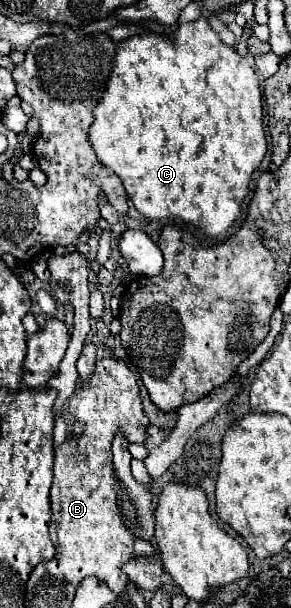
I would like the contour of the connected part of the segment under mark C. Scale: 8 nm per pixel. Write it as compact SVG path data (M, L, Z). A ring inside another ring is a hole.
M200 17L198 21L182 23L176 29L174 37L170 37L170 39L162 39L158 35L148 35L148 33L124 39L118 45L116 57L114 57L114 69L112 69L108 79L110 81L106 83L106 93L102 95L102 99L98 101L98 107L94 109L94 121L92 121L90 131L88 131L90 145L94 147L94 151L98 155L98 161L104 167L108 167L110 171L114 171L122 179L128 197L132 199L134 207L144 217L156 219L156 221L180 219L184 223L192 223L194 227L198 227L204 235L208 235L212 239L218 237L218 235L224 235L232 227L232 223L240 219L240 215L242 215L242 201L244 201L244 197L250 191L252 173L260 167L260 163L262 163L262 159L266 155L266 147L268 147L266 135L264 135L262 93L260 93L258 77L256 77L256 71L252 69L252 65L244 57L240 57L234 47L224 45L218 39L218 35L210 29L206 17Z

